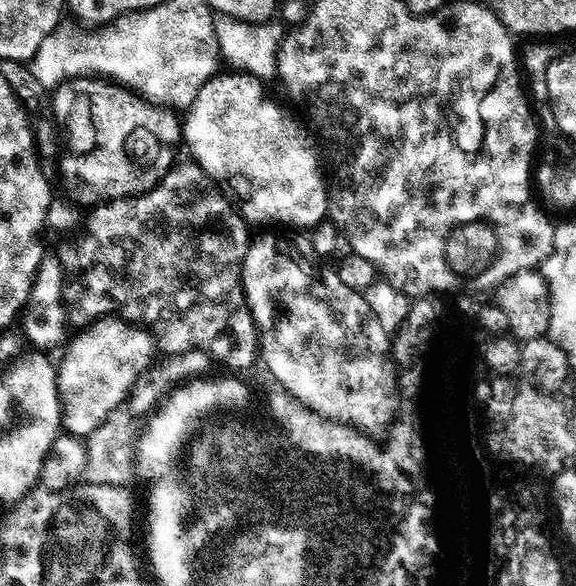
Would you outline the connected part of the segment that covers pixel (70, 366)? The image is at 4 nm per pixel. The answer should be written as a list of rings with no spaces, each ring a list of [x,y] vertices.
[[[123,317],[96,319],[77,334],[65,344],[62,360],[56,363],[58,400],[62,406],[62,427],[71,435],[85,437],[112,409],[127,402],[134,383],[155,362],[156,339],[145,326]]]

